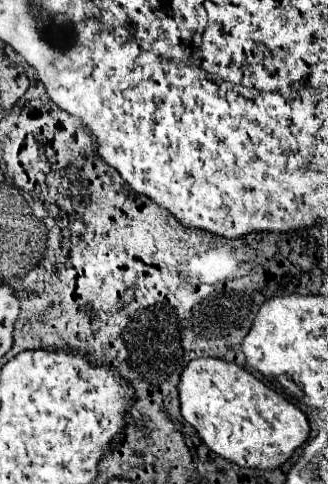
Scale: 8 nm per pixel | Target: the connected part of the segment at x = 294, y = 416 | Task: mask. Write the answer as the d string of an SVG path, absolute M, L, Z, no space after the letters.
M198 358L192 360L178 382L178 394L180 394L180 412L188 424L192 424L202 438L202 442L222 458L248 468L276 468L284 464L298 446L302 446L310 436L308 418L300 408L296 408L292 402L288 402L278 392L264 386L258 378L254 378L248 370L216 360L216 358Z

